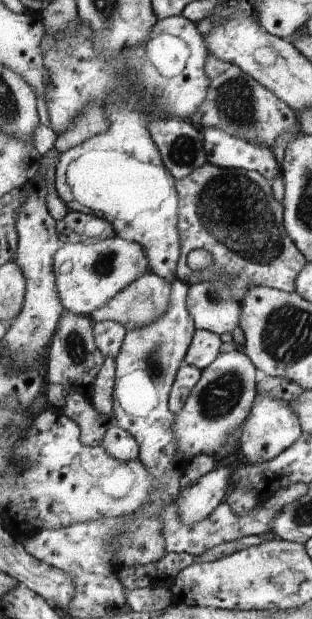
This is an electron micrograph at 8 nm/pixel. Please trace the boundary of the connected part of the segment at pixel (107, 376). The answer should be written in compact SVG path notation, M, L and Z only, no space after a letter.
M114 357L104 358L102 370L98 373L93 391L91 392L92 404L101 414L114 415L113 396L116 386L117 362Z

